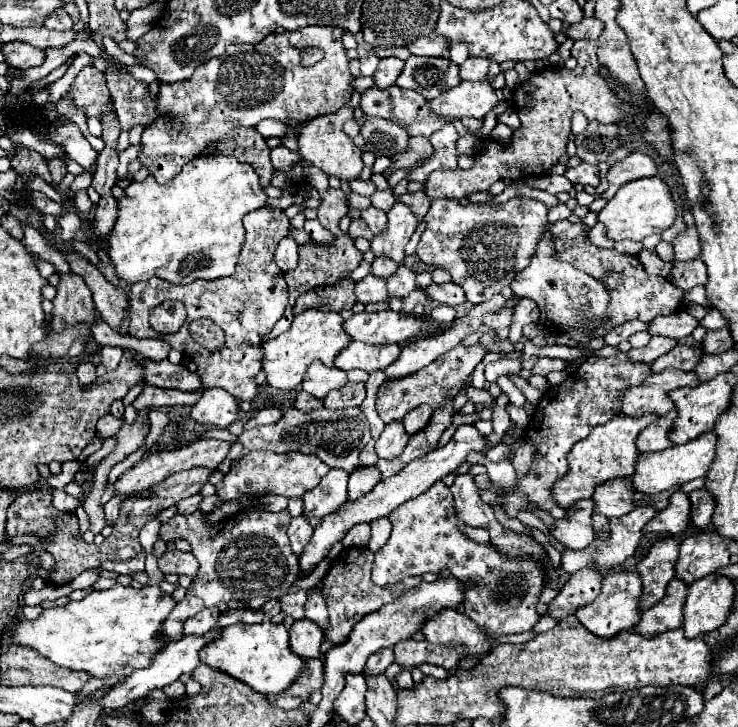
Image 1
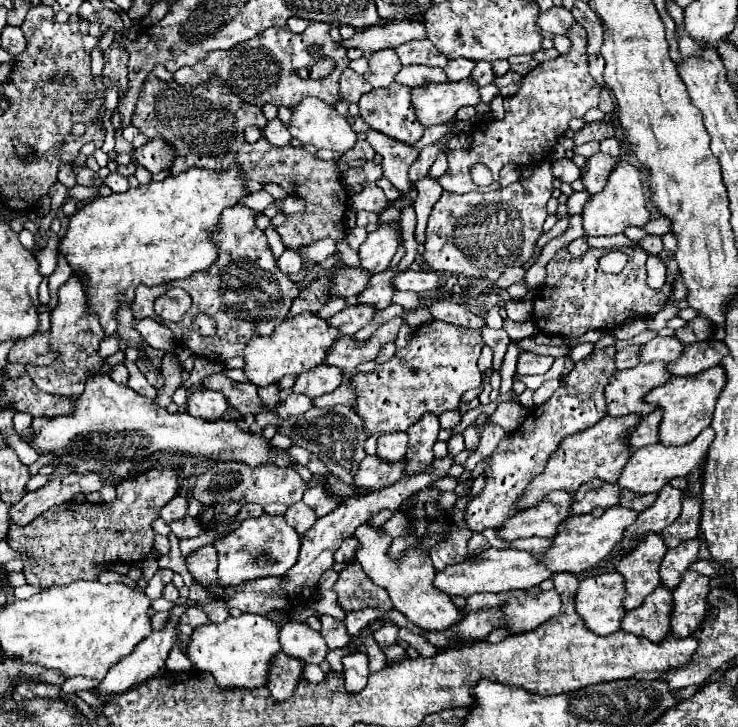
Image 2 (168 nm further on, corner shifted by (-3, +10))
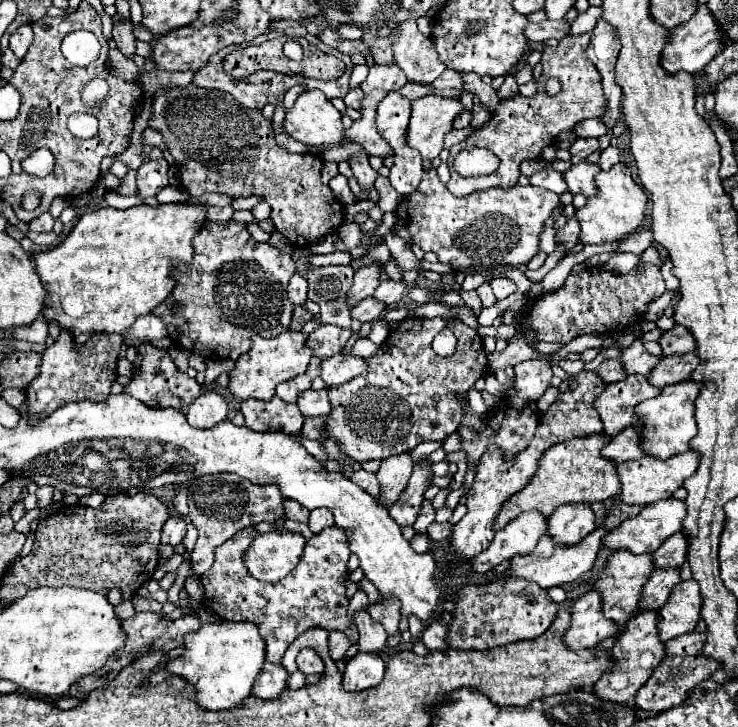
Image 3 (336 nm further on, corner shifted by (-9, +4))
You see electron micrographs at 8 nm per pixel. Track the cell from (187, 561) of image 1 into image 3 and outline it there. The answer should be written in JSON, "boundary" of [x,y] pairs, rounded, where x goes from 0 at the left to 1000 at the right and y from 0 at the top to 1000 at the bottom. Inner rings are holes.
{"boundary":[[[446,724],[432,735],[424,735],[408,768],[408,776],[386,792],[386,798],[375,803],[354,803],[329,779],[332,754],[340,748],[340,737],[346,737],[346,726],[329,726],[294,754],[291,773],[270,798],[275,803],[275,831],[305,853],[318,856],[343,856],[351,861],[359,883],[362,883],[362,908],[370,913],[381,913],[381,905],[392,886],[416,864],[440,864],[440,867],[462,867],[473,875],[473,880],[484,883],[484,861],[470,850],[470,820],[467,820],[467,795],[470,795],[470,770],[473,770],[473,743],[470,732]]]}

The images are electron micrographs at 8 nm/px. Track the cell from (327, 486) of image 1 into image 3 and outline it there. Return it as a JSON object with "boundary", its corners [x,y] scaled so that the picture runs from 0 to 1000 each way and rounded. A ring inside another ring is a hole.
{"boundary":[[[430,699],[430,702],[421,702],[421,713],[419,713],[419,726],[424,735],[435,732],[438,726],[449,724],[451,721],[451,704],[446,699]]]}

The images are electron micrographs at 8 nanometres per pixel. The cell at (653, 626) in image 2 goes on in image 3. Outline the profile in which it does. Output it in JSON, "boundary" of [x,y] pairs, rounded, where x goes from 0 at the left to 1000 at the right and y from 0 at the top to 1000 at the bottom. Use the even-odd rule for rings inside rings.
{"boundary":[[[874,839],[866,847],[858,847],[858,853],[847,858],[841,875],[836,875],[836,883],[828,891],[828,902],[833,905],[831,913],[833,919],[831,924],[820,924],[820,930],[814,930],[814,935],[804,944],[804,952],[817,963],[852,966],[863,955],[863,949],[877,938],[882,924],[901,905],[901,886],[893,880],[893,867],[890,867],[890,842]]]}

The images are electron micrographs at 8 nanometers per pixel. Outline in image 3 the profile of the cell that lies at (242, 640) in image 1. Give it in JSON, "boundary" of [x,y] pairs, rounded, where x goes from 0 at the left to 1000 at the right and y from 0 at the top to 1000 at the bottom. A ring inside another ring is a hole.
{"boundary":[[[278,856],[272,864],[251,875],[253,897],[226,911],[226,922],[237,930],[248,930],[267,946],[267,963],[280,977],[310,977],[335,957],[340,957],[343,941],[351,933],[359,913],[359,880],[351,875],[351,864],[337,856]]]}

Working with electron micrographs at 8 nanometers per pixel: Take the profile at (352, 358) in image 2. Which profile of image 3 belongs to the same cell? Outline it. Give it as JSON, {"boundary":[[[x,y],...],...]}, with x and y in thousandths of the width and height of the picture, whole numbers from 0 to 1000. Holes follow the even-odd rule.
{"boundary":[[[457,487],[449,492],[440,492],[435,498],[435,520],[440,523],[443,531],[459,531],[473,525],[476,520],[492,514],[497,506],[497,498],[484,490],[470,490],[470,487]]]}

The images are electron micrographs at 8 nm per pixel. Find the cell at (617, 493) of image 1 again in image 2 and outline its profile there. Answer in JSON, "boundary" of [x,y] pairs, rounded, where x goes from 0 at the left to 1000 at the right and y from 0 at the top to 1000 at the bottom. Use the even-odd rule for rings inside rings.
{"boundary":[[[801,660],[793,663],[779,680],[776,680],[776,693],[774,693],[774,710],[782,707],[795,707],[804,699],[828,699],[839,693],[839,680],[841,671],[839,666],[822,666],[814,660]]]}

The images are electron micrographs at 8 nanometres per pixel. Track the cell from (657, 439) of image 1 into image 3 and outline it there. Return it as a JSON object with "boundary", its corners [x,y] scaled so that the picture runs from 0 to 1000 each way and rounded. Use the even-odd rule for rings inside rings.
{"boundary":[[[860,583],[858,589],[847,589],[847,594],[836,597],[814,619],[814,624],[839,638],[850,635],[850,633],[863,633],[863,630],[874,627],[874,619],[869,619],[869,608],[871,608],[871,589]]]}

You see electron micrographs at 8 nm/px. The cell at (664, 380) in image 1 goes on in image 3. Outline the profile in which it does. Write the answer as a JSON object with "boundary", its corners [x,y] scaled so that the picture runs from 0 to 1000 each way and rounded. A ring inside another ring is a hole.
{"boundary":[[[852,514],[841,525],[822,528],[817,545],[806,550],[806,561],[817,578],[820,597],[836,600],[844,589],[860,586],[866,572],[858,567],[860,558],[871,550],[888,547],[896,534],[885,531],[877,517]]]}

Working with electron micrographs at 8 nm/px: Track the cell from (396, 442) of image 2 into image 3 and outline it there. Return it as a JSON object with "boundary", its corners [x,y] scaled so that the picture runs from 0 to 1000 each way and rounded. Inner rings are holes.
{"boundary":[[[554,622],[516,633],[516,644],[511,649],[511,657],[516,660],[516,669],[522,669],[522,677],[516,677],[514,688],[522,691],[524,699],[546,677],[554,655],[557,655],[557,646],[560,646],[560,630]]]}

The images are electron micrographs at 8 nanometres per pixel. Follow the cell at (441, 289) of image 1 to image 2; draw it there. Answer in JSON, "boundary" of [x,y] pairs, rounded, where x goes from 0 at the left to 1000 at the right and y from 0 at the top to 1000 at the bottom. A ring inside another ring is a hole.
{"boundary":[[[549,371],[546,377],[541,377],[541,382],[535,382],[535,388],[530,388],[530,393],[535,393],[535,399],[546,399],[546,402],[565,402],[570,404],[573,399],[587,399],[595,393],[595,380],[589,374],[560,374],[560,371]]]}

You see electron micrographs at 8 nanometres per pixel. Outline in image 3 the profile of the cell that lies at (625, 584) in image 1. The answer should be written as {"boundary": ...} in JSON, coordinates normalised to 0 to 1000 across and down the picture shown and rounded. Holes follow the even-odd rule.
{"boundary":[[[809,812],[793,814],[779,831],[776,831],[776,856],[771,869],[766,872],[766,886],[776,894],[804,891],[814,886],[822,878],[831,878],[839,867],[839,861],[820,850],[814,836],[814,817]]]}

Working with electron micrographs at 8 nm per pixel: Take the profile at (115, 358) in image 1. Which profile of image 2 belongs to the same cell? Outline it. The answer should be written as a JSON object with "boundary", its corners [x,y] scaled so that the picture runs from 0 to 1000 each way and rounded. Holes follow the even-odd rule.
{"boundary":[[[313,228],[305,237],[256,231],[243,242],[226,242],[221,250],[205,250],[202,256],[178,259],[169,267],[150,267],[145,272],[129,272],[115,281],[93,305],[93,316],[80,333],[77,344],[93,360],[99,377],[112,380],[121,429],[137,437],[137,448],[145,462],[159,454],[156,432],[161,421],[180,418],[180,404],[188,391],[213,393],[232,385],[253,382],[264,374],[280,371],[294,355],[294,338],[286,333],[286,319],[294,314],[297,294],[308,283],[318,283],[335,264],[329,261],[332,242],[324,228]]]}

